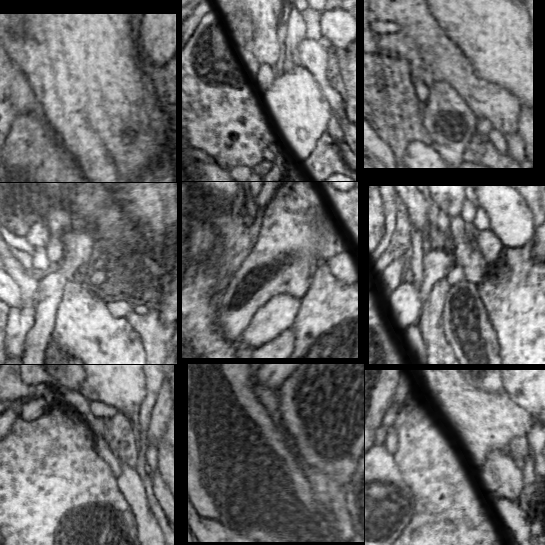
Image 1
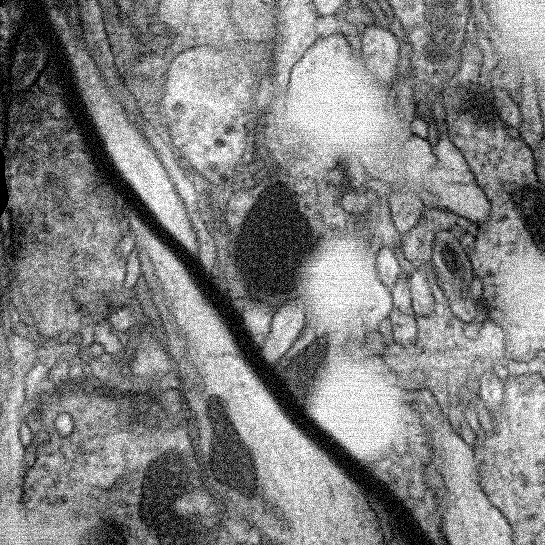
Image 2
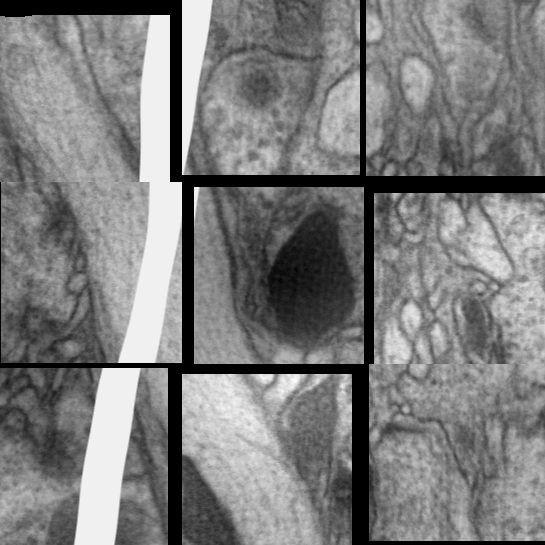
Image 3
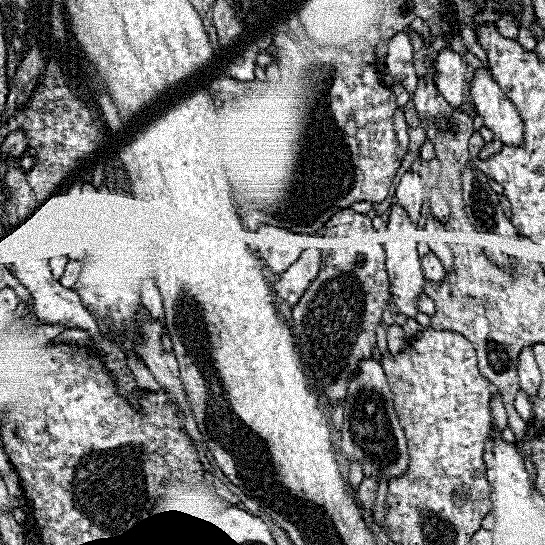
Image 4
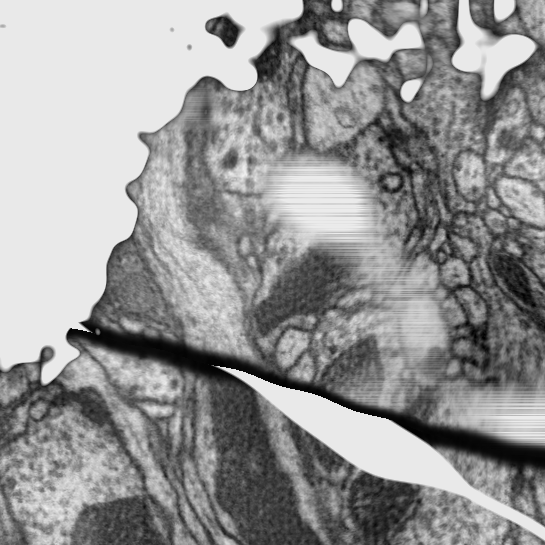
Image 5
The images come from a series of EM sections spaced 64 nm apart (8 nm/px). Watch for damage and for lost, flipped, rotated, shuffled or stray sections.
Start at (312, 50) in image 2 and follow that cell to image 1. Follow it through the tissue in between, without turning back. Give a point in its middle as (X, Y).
(294, 114)

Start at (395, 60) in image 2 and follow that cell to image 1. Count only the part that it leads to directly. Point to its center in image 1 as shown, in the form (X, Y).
(337, 25)

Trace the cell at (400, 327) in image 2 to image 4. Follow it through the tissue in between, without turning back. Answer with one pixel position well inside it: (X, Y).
(434, 269)

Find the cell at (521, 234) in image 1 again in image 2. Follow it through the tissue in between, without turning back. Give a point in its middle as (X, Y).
(449, 180)

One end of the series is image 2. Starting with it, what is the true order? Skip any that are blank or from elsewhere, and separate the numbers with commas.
2, 3, 4, 5, 1

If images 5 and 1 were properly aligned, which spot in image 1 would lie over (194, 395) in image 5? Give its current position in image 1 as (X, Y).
(155, 401)

